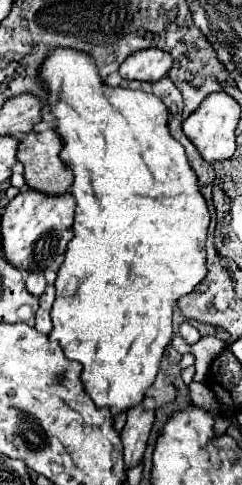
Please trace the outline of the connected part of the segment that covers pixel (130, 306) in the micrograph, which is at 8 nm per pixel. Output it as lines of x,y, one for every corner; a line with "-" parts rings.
57,48
49,52
49,58
45,60
39,78
47,84
49,88
49,106
57,118
57,132
63,138
63,150
61,150
61,158
73,168
75,174
75,182
73,182
73,196
77,200
75,206
75,224
73,224
73,238
67,244
67,252
65,252
65,260
57,272
57,280
55,280
55,288
57,288
57,298
53,302
53,330
49,334
51,340
57,340
59,346
63,348
65,356
69,360
77,360
83,364
83,384
85,390
89,392
89,396
93,398
97,408
111,408
113,418
119,412
129,410
133,404
139,404
145,398
147,388
155,382
155,376
159,372
159,362
163,358
165,346
169,344
171,336
173,336
173,328
171,328
171,318
173,318
173,306
175,302
189,294
207,274
207,264
205,264
205,240
207,240
207,228
209,228
209,210
207,210
207,202
203,198
203,194
199,192
199,184
197,184
197,174
191,168
183,146
169,134
167,130
167,108
165,104
147,92
141,90
123,90
123,88
111,88
105,86
97,74
95,62
81,52
75,50
65,50
65,48

